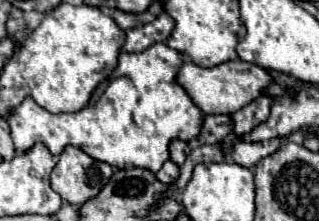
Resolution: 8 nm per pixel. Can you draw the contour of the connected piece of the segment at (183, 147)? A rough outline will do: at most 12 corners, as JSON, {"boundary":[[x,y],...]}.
{"boundary":[[173,140],[169,146],[171,160],[177,166],[185,162],[191,146],[183,140]]}

